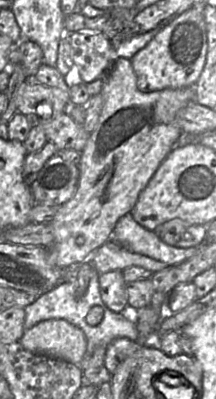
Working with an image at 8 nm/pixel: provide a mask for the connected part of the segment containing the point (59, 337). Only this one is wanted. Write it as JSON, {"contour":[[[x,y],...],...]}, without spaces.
{"contour":[[[50,319],[26,330],[19,342],[29,352],[80,365],[87,349],[85,334],[62,319]]]}

